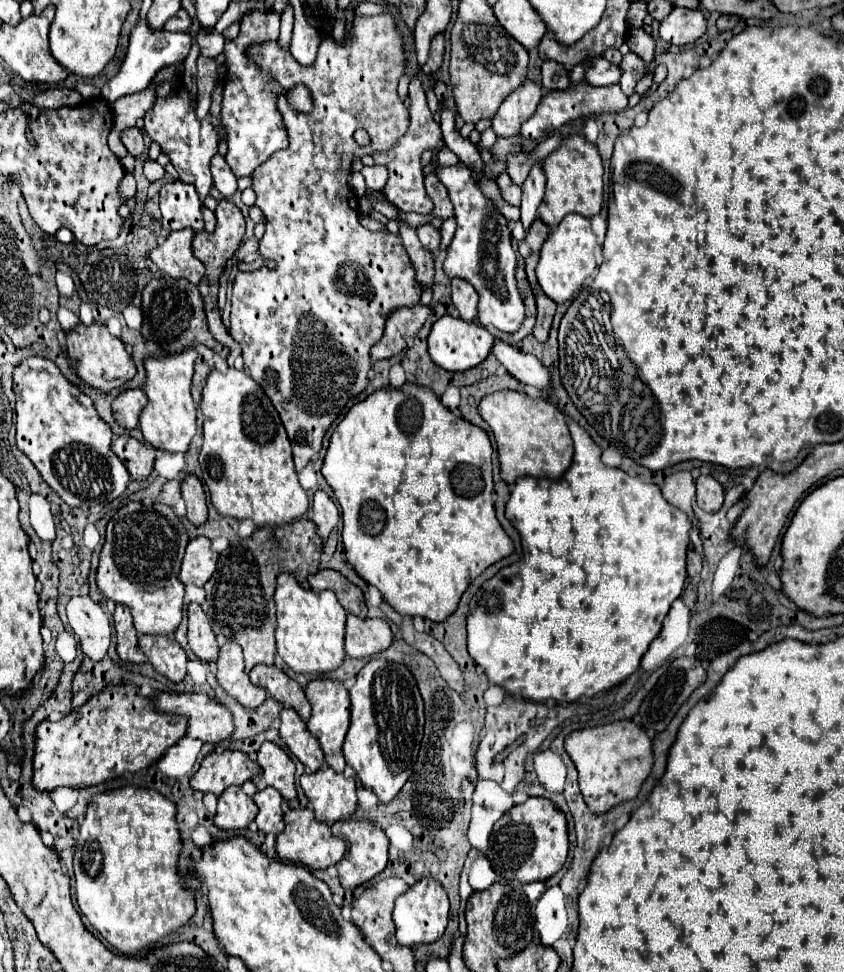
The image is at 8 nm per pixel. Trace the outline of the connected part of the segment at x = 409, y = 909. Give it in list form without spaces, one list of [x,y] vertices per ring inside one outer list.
[[[422,878],[396,900],[396,908],[394,908],[392,916],[394,916],[394,924],[396,924],[396,938],[402,946],[414,948],[418,944],[430,944],[430,942],[438,940],[446,930],[448,894],[438,880]]]

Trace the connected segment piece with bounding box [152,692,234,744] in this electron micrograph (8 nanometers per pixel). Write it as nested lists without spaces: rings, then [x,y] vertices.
[[[184,692],[184,694],[154,694],[156,708],[168,714],[182,714],[188,716],[188,736],[200,738],[202,742],[220,744],[228,740],[234,732],[234,722],[230,710],[210,698],[208,694],[198,692]]]

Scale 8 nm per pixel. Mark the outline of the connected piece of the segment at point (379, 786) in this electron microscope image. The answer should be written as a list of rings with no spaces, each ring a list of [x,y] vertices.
[[[372,658],[356,676],[350,692],[350,728],[344,740],[344,758],[360,778],[374,790],[380,802],[390,802],[412,774],[424,730],[424,700],[416,680],[404,664]]]

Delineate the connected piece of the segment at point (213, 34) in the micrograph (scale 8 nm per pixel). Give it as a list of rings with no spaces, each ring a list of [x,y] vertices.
[[[202,28],[195,41],[200,46],[200,54],[208,56],[208,58],[218,58],[224,50],[224,36],[220,32],[216,32],[214,28]]]

